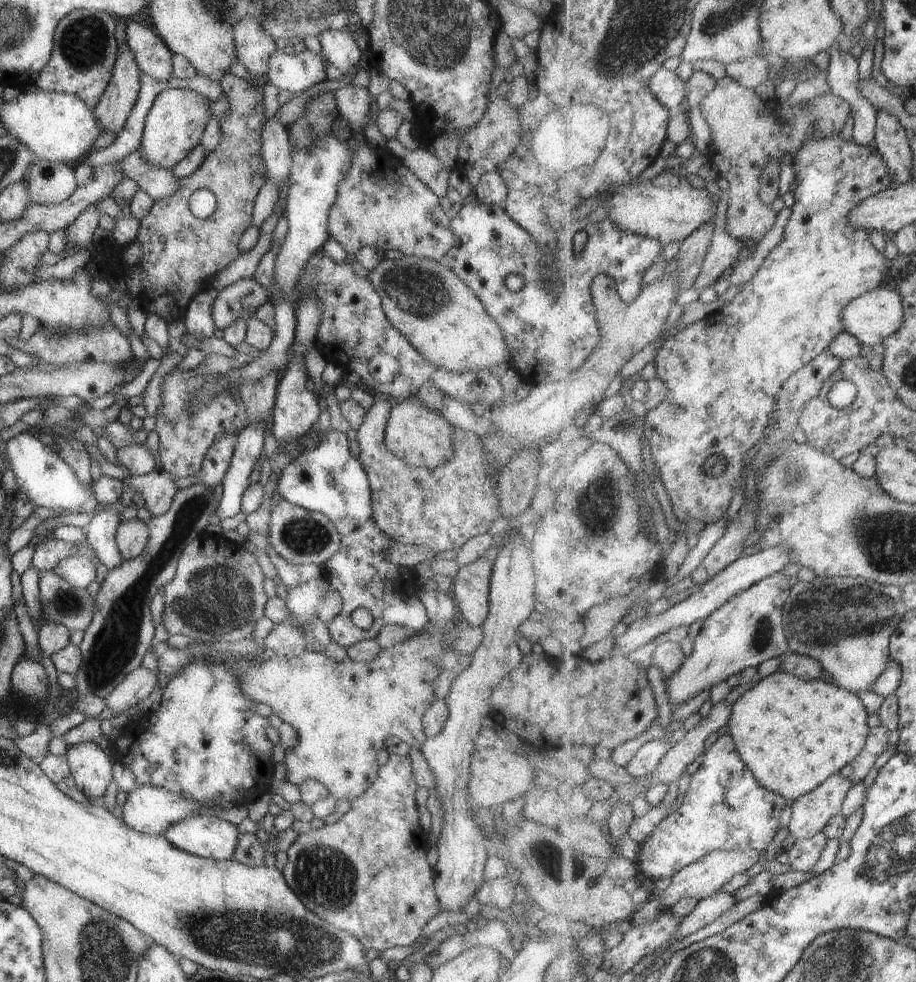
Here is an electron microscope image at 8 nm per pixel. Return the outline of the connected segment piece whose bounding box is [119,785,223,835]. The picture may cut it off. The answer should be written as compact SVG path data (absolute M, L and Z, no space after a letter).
M139 785L127 793L126 800L121 806L122 815L119 820L125 824L126 827L133 829L134 831L150 835L161 835L170 824L173 824L186 816L197 814L193 813L193 810L201 806L204 806L207 809L214 806L219 809L223 808L218 805L203 805L202 803L190 801L178 794L167 792L164 788Z

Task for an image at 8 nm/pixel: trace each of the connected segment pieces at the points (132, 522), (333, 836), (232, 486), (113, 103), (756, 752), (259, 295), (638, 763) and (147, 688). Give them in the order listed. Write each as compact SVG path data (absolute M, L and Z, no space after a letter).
M138 518L119 521L114 539L122 560L135 558L144 549L148 536L147 522Z
M389 755L388 759L379 765L375 780L357 798L350 802L349 810L341 818L330 819L328 825L319 828L319 830L310 830L310 828L305 827L300 830L299 835L286 850L286 863L281 869L285 884L289 885L293 894L297 896L307 910L315 913L322 921L332 924L336 929L352 934L364 949L373 948L373 950L379 952L392 946L411 944L420 936L424 924L440 911L433 888L432 866L426 859L426 850L429 847L428 835L422 831L418 823L418 807L413 798L413 793L417 788L418 786L413 781L407 755Z
M253 421L245 425L240 430L239 434L237 434L227 472L223 475L221 481L222 495L219 506L217 506L216 512L214 512L220 520L229 518L240 511L240 498L243 494L244 488L250 484L247 477L253 470L256 461L258 461L266 428L265 421Z
M125 42L125 45L118 47L118 53L112 66L109 82L103 89L97 104L92 108L93 118L96 118L96 127L101 132L113 132L116 136L119 134L119 131L125 124L127 115L131 112L137 100L140 87L140 74L141 72L135 62L133 53L129 50Z
M779 670L773 673L771 676L761 678L761 680L743 695L741 695L735 703L731 706L732 713L729 724L726 728L727 731L734 738L737 750L740 752L742 759L748 767L752 769L753 774L756 779L760 781L765 788L770 791L777 793L778 795L783 795L786 799L799 799L800 796L804 794L813 792L816 788L819 788L830 776L841 772L847 764L851 765L852 762L861 754L863 748L865 748L866 740L869 736L869 731L871 728L867 726L867 720L869 720L869 714L863 706L863 702L859 700L857 694L849 689L843 688L839 684L827 684L823 682L822 679L818 681L806 681L801 677L795 676L793 673L788 673L787 671Z
M253 278L224 284L212 302L211 318L214 327L223 330L235 319L248 319L253 316L258 306L268 300L265 288Z
M662 738L645 743L625 766L626 771L636 779L647 776L659 766L659 763L671 748L673 747L667 742L663 742Z
M139 666L128 672L123 680L104 696L104 706L117 712L117 715L124 711L133 711L135 705L156 686L155 671Z

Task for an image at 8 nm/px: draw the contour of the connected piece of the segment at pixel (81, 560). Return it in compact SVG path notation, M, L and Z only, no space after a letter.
M76 555L61 559L52 571L71 586L85 589L93 582L96 569L89 558Z

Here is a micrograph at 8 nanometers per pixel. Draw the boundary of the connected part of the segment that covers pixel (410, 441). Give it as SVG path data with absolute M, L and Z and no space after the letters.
M409 398L392 404L384 426L384 445L410 467L432 469L452 457L455 450L450 437L453 429L439 411L430 409L417 398Z

